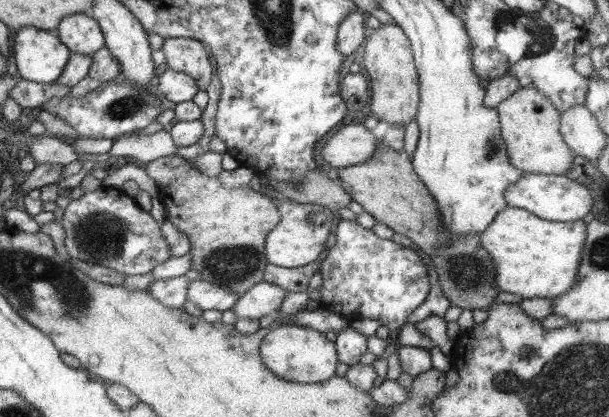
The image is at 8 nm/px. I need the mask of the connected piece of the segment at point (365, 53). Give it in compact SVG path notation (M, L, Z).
M381 24L379 29L369 31L365 43L360 48L359 56L369 74L369 105L372 115L389 124L400 123L406 126L413 122L418 116L419 80L413 48L403 29L395 24Z

